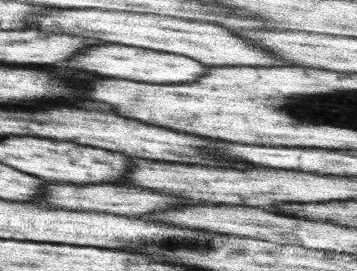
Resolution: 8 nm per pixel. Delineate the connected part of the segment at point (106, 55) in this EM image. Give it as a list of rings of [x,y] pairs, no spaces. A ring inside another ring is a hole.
[[[106,44],[96,46],[90,50],[84,50],[76,54],[76,58],[68,60],[72,68],[76,70],[88,70],[102,76],[114,76],[114,78],[128,78],[138,82],[154,82],[154,84],[176,84],[176,82],[194,82],[202,78],[208,68],[194,58],[186,58],[180,54],[166,54],[156,50],[144,50],[144,48],[132,48],[132,46],[120,46],[120,44]]]

